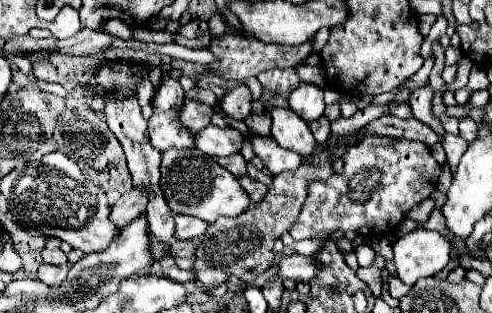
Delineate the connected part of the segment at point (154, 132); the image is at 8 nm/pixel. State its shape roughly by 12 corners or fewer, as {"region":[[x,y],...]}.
{"region":[[164,77],[154,93],[148,123],[156,149],[194,145],[194,133],[178,123],[184,91]]}

